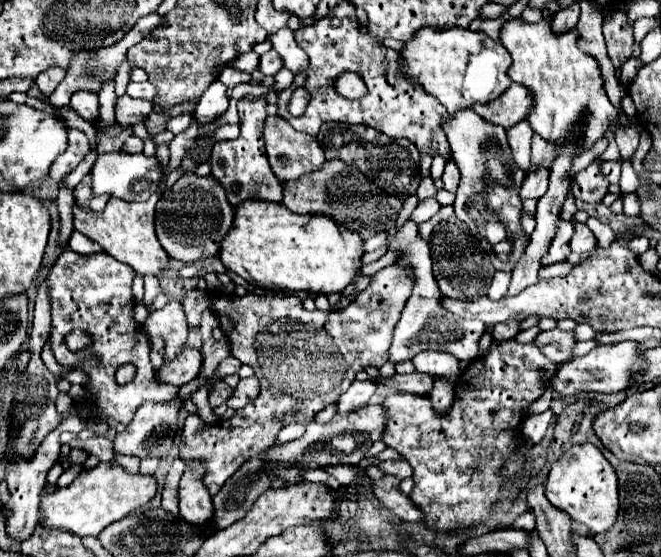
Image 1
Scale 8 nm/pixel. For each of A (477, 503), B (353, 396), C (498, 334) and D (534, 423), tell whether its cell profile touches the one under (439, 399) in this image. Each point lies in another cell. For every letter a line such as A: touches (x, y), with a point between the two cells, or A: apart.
A: touches (448, 407)
B: apart
C: apart
D: apart

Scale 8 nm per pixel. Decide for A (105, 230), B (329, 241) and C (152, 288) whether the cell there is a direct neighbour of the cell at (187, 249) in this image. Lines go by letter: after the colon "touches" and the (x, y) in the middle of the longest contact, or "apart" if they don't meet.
A: touches (155, 230)
B: touches (226, 231)
C: apart

